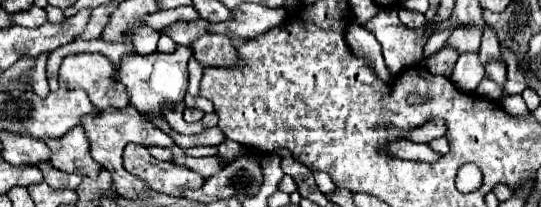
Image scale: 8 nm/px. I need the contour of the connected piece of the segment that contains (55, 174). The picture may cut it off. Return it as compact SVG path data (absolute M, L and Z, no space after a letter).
M40 164L40 170L44 174L44 180L52 186L52 188L70 188L76 190L82 182L82 178L78 174L66 174L56 170L52 164Z

